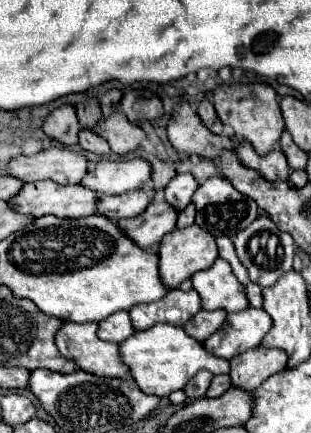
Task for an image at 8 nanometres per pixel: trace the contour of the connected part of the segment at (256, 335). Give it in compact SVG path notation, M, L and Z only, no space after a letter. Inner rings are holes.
M245 308L239 312L231 312L225 324L205 340L205 346L211 352L217 352L221 358L233 358L257 344L261 344L263 336L271 330L271 316L265 310Z

